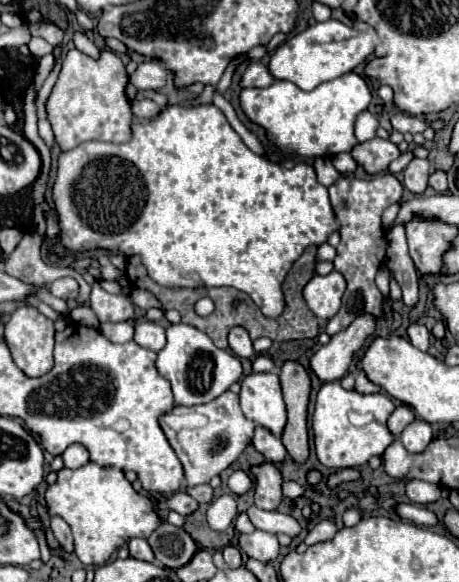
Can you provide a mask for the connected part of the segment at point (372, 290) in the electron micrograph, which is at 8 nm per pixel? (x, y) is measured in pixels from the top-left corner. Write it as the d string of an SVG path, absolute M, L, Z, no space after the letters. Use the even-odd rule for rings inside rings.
M379 174L371 180L339 176L329 186L329 198L331 198L331 206L335 212L335 222L339 224L337 232L341 236L333 264L335 264L335 270L341 272L347 280L343 304L325 328L325 332L329 336L343 332L355 318L359 318L363 314L371 314L377 320L385 320L383 294L375 286L375 274L377 274L379 266L385 262L385 250L387 250L385 232L381 228L381 214L387 206L395 204L401 198L401 194L403 194L403 186L391 174Z

